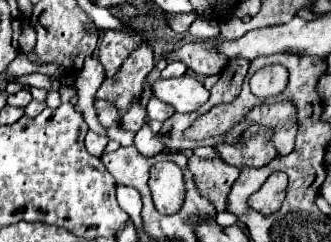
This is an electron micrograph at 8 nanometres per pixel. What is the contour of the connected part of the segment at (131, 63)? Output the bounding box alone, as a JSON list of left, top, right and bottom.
[96,40,154,108]

